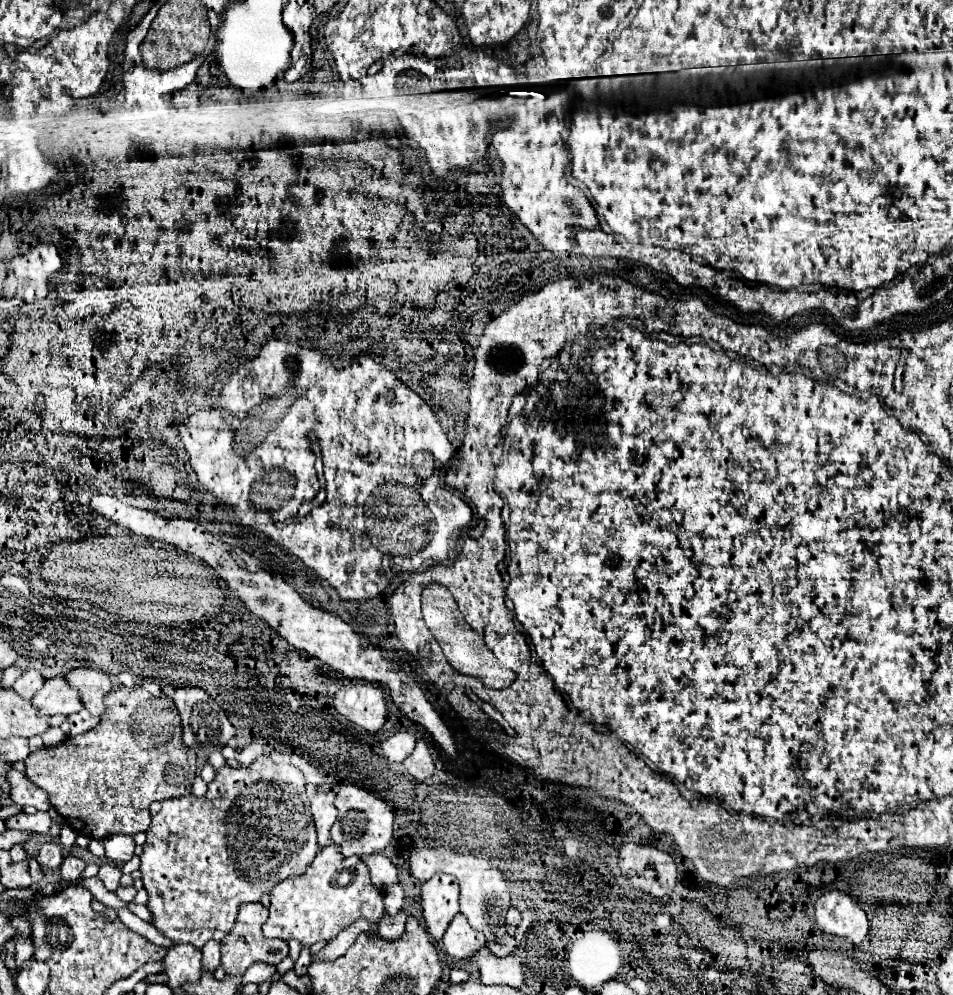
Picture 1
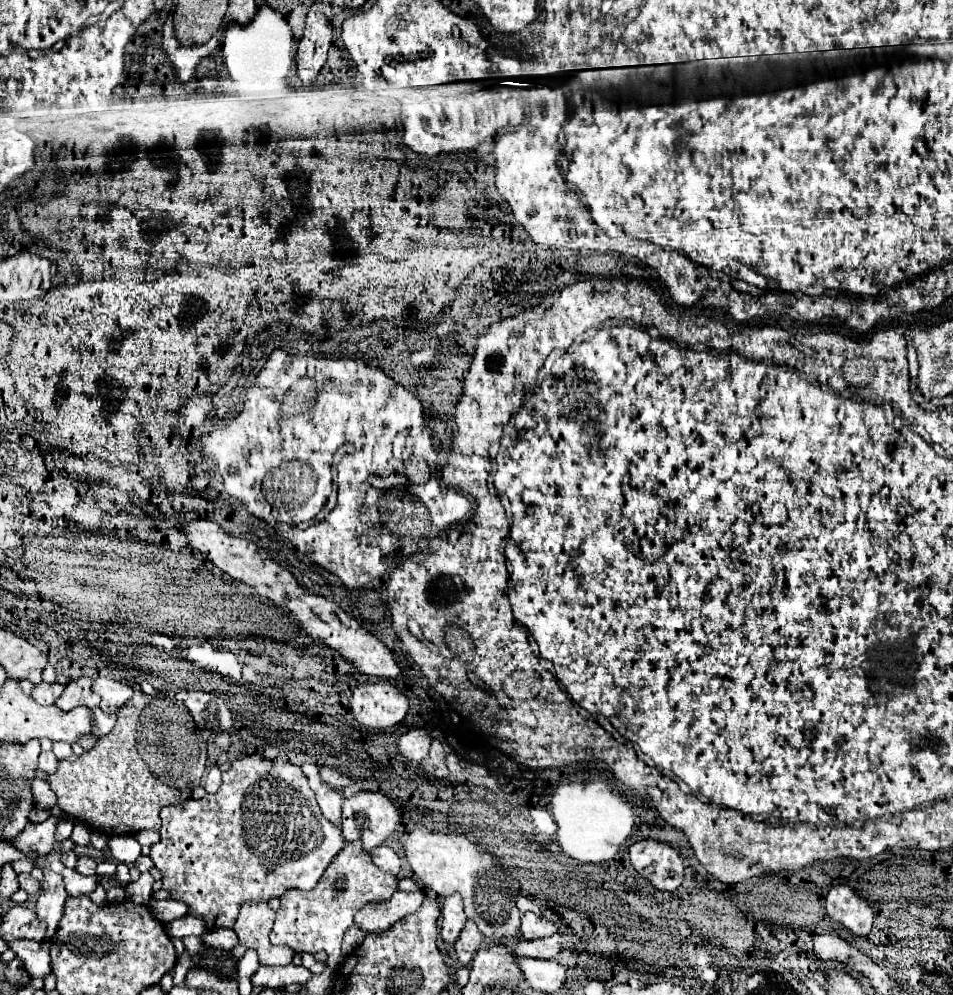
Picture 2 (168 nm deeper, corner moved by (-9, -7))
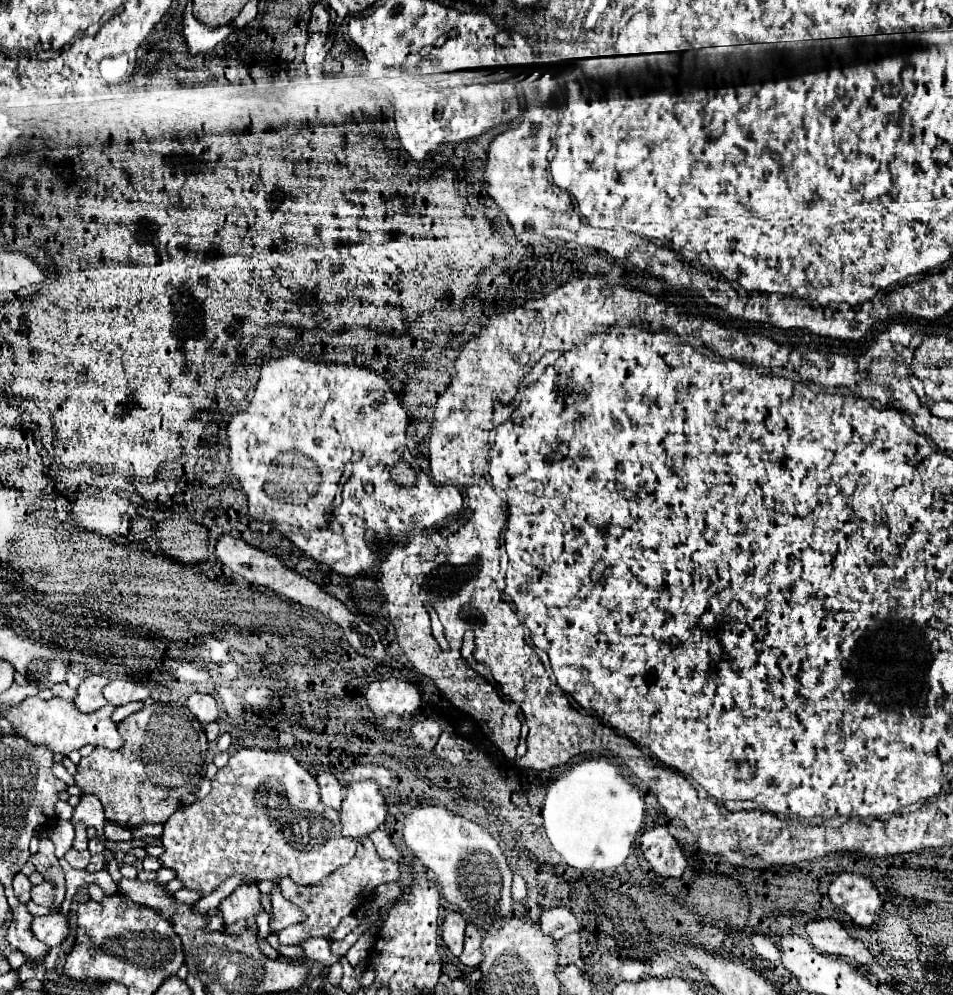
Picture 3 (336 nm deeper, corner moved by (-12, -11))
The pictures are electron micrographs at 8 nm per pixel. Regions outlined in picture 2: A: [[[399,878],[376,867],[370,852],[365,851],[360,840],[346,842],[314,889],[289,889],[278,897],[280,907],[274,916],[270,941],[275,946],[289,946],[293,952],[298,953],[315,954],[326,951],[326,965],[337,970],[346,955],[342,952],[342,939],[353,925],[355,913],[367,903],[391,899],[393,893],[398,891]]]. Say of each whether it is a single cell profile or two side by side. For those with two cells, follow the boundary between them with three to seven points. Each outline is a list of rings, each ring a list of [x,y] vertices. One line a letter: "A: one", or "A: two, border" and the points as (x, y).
A: one

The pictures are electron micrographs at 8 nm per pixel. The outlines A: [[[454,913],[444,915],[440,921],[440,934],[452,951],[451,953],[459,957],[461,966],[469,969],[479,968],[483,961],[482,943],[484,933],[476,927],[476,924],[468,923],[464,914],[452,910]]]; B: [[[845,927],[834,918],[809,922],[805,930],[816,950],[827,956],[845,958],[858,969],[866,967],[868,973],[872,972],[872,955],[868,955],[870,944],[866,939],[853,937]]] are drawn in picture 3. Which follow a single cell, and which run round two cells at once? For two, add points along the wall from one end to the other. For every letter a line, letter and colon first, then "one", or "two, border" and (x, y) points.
A: two, border (468, 923), (464, 929), (463, 945), (459, 956)
B: one

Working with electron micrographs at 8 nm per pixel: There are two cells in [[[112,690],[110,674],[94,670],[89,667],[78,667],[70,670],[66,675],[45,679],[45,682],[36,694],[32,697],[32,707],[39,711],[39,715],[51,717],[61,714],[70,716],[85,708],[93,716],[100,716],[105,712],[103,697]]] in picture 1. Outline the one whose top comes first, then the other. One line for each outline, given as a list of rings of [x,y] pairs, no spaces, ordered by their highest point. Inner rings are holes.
[[[78,667],[70,670],[64,677],[68,687],[78,692],[83,708],[93,716],[105,712],[103,697],[112,690],[110,674],[89,667]]]
[[[63,676],[45,679],[41,690],[32,697],[31,704],[39,715],[46,717],[58,714],[68,717],[83,708],[80,695],[68,687]]]

